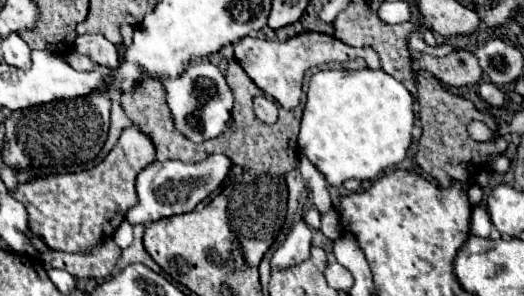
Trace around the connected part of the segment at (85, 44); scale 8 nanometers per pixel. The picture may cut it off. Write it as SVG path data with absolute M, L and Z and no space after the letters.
M84 34L78 36L74 42L76 52L92 58L92 62L104 66L104 68L116 68L118 66L118 50L112 42L108 42L100 34Z

